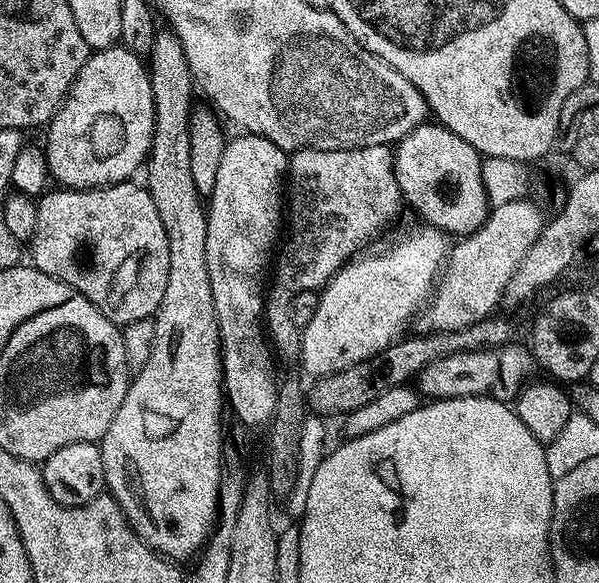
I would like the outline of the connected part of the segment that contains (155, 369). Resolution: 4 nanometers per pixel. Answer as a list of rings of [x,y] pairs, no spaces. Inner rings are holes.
[[[155,30],[148,52],[148,70],[154,102],[154,140],[144,164],[144,186],[156,205],[156,213],[160,213],[160,221],[168,237],[168,285],[164,285],[164,297],[158,312],[152,316],[156,325],[156,341],[152,341],[148,365],[144,365],[144,369],[137,371],[131,378],[124,401],[120,401],[120,409],[116,409],[116,417],[112,417],[112,425],[108,425],[100,446],[106,478],[105,490],[120,505],[130,528],[153,551],[171,561],[179,561],[189,555],[197,556],[202,551],[219,518],[218,490],[223,475],[224,446],[222,346],[212,301],[212,285],[208,281],[207,208],[193,184],[189,164],[190,101],[196,93],[196,84],[188,69],[184,49],[173,31]]]

